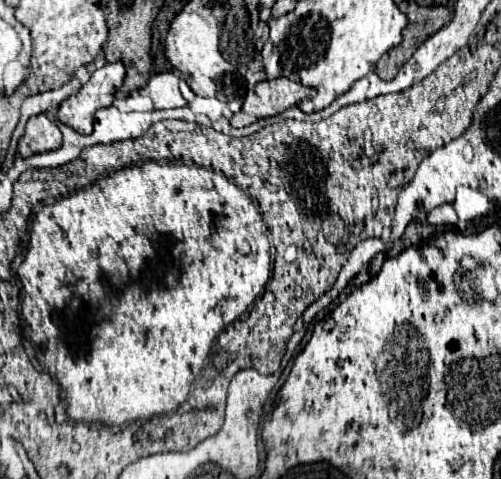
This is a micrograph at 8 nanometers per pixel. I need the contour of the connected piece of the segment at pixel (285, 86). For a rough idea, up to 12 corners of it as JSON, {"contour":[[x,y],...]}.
{"contour":[[287,77],[261,81],[231,119],[245,127],[313,97]]}

